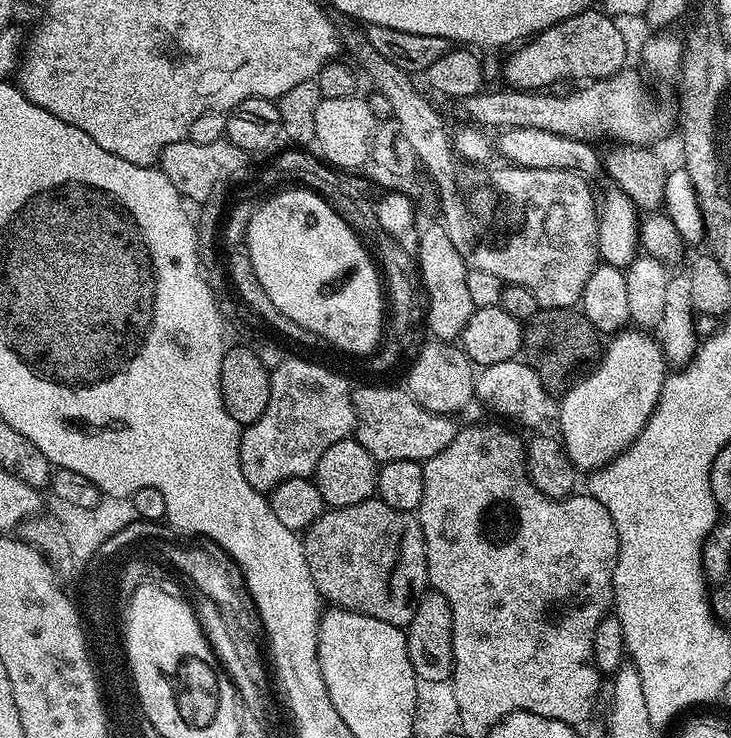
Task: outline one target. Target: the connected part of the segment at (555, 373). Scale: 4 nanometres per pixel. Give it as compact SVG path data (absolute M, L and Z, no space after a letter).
M541 308L534 318L527 320L523 329L523 359L537 372L549 394L563 393L602 352L602 340L596 327L576 308Z

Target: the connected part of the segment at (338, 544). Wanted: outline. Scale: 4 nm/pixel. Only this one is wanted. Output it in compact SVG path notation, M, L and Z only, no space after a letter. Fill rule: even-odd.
M379 498L363 500L354 506L328 508L303 533L302 543L317 592L329 605L345 608L347 612L361 612L404 630L414 618L418 602L429 591L428 559L419 519L413 513L386 506Z

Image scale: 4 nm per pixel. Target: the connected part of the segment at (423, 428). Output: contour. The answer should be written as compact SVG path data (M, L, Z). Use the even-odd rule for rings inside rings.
M403 387L352 389L352 405L356 411L354 438L377 462L385 460L419 460L434 458L456 437L458 424L452 416L440 416L426 410Z

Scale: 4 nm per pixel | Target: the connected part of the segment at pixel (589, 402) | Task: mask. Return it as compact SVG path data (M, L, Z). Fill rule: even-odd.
M621 330L615 333L609 344L607 341L595 367L559 397L558 436L577 470L602 468L627 450L646 426L660 400L666 375L664 351L649 333L648 337L644 332L647 331Z

